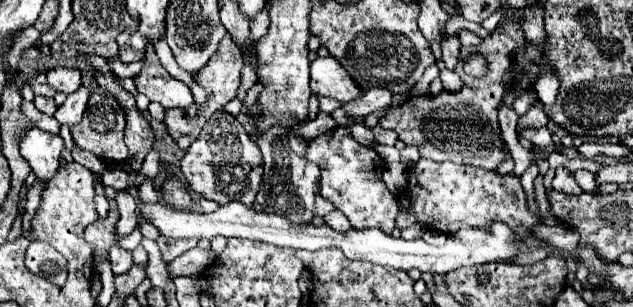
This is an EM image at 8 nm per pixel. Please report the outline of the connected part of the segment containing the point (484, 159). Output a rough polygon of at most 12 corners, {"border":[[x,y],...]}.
{"border":[[524,32],[484,40],[486,74],[460,92],[414,96],[378,124],[436,162],[496,170],[498,104]]}

